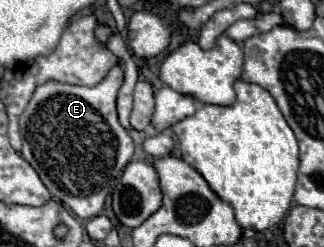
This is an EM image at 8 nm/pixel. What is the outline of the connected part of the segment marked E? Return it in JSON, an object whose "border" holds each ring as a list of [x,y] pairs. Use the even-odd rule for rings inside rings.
{"border":[[[114,66],[108,72],[106,80],[102,80],[94,88],[46,82],[36,88],[26,110],[20,114],[20,134],[24,140],[20,150],[22,158],[30,162],[30,166],[38,172],[48,192],[82,220],[90,220],[100,214],[108,192],[114,188],[118,176],[122,174],[124,166],[130,162],[134,154],[134,142],[130,134],[118,124],[118,116],[116,116],[116,94],[120,84],[122,84],[120,66]]]}

